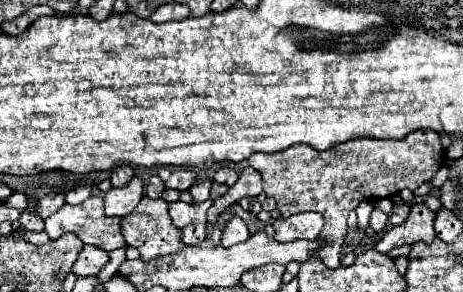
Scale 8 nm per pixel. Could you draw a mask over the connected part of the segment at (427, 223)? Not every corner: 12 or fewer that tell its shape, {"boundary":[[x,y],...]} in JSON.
{"boundary":[[413,204],[407,222],[391,226],[375,244],[389,254],[403,244],[435,240],[431,212]]}

